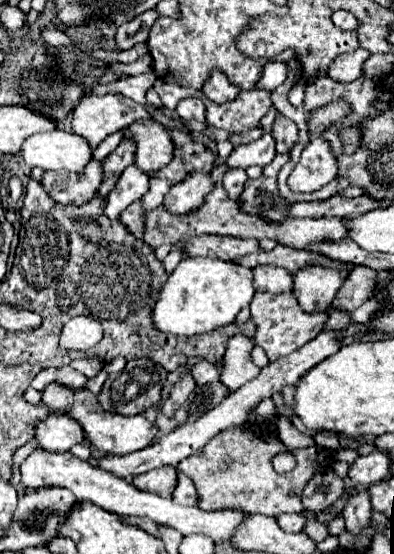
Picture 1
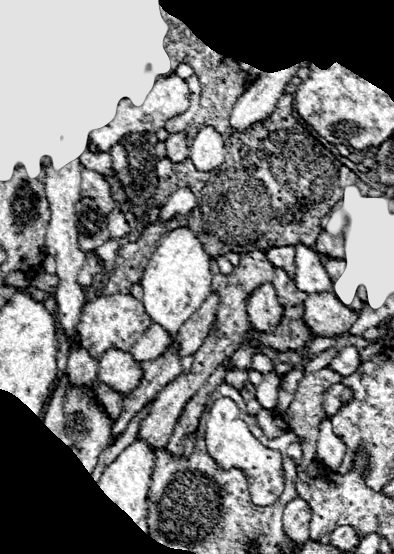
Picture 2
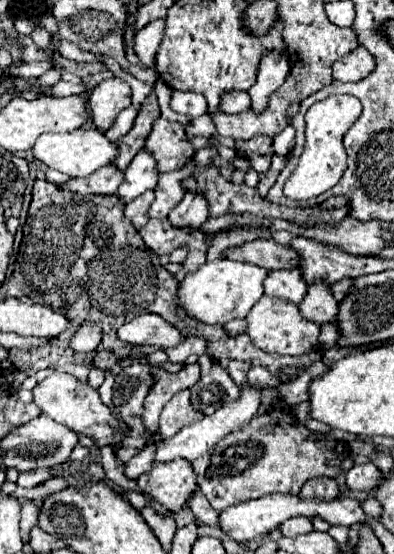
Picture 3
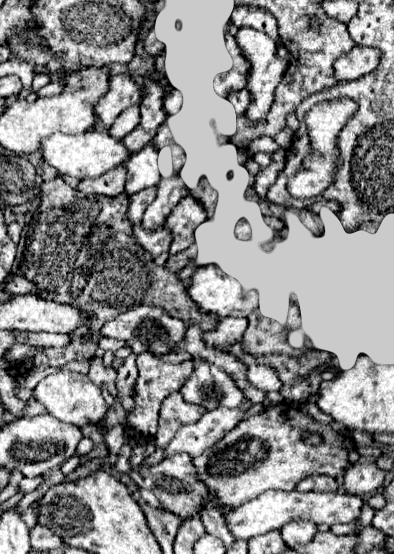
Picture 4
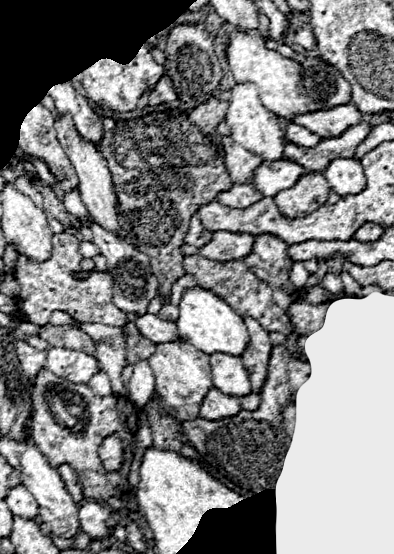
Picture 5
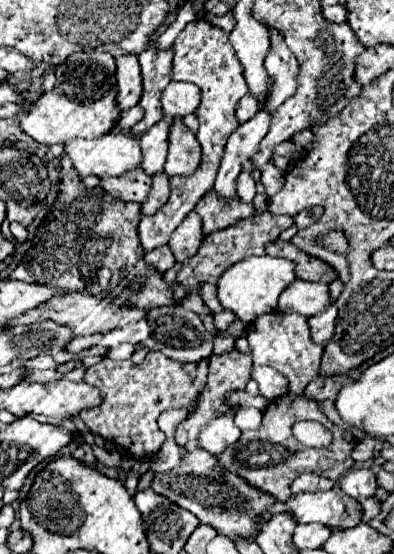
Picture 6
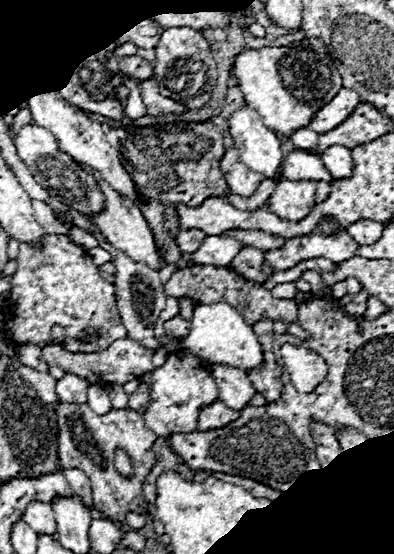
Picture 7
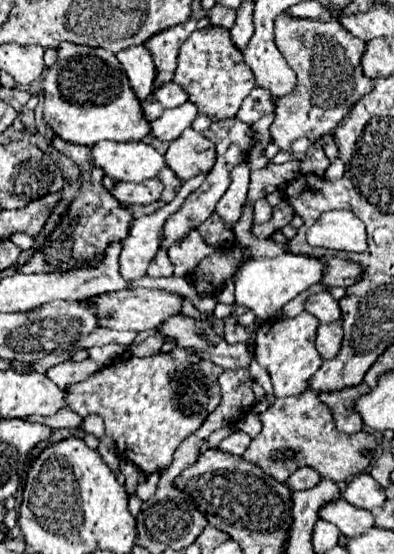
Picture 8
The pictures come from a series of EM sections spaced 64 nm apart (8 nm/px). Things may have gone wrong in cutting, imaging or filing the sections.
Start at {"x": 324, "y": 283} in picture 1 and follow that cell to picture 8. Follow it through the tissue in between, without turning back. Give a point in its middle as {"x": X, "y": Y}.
{"x": 329, "y": 337}

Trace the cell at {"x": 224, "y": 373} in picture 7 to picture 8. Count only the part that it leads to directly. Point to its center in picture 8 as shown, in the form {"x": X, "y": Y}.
{"x": 324, "y": 306}

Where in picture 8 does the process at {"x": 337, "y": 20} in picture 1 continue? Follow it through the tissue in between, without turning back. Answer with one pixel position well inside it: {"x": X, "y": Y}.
{"x": 311, "y": 9}

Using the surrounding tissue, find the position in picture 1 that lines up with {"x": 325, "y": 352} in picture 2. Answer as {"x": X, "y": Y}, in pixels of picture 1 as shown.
{"x": 194, "y": 128}

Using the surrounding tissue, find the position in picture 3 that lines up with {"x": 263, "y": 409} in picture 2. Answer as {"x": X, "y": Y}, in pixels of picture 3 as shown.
{"x": 275, "y": 152}

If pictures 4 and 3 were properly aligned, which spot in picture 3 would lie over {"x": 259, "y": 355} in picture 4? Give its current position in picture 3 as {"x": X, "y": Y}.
{"x": 259, "y": 356}

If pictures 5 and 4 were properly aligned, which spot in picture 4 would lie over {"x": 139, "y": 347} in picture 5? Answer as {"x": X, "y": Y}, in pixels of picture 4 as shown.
{"x": 231, "y": 364}

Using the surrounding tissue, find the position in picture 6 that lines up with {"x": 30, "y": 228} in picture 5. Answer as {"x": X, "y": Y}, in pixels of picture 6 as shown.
{"x": 69, "y": 397}

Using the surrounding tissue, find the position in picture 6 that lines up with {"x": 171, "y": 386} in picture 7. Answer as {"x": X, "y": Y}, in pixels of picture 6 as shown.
{"x": 276, "y": 352}

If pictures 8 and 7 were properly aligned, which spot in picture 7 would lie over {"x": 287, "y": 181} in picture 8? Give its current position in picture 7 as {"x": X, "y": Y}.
{"x": 319, "y": 298}

